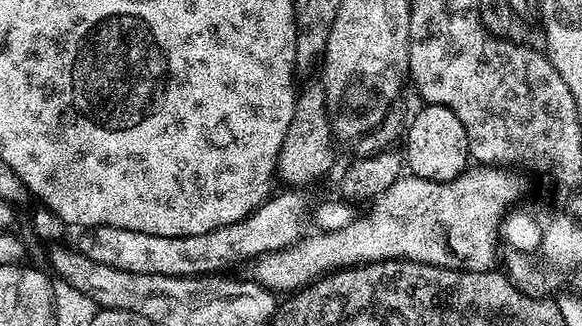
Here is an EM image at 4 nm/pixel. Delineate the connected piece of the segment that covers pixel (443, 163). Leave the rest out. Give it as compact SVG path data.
M429 104L410 122L406 130L406 150L404 149L404 166L415 178L423 178L428 182L450 182L459 178L468 169L470 142L466 138L466 129L460 120L456 120L456 112L443 106Z

